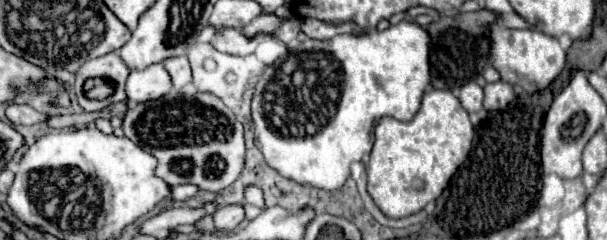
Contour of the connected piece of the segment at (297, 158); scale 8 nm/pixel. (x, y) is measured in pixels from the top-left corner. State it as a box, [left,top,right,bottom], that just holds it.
[252,20,430,190]

